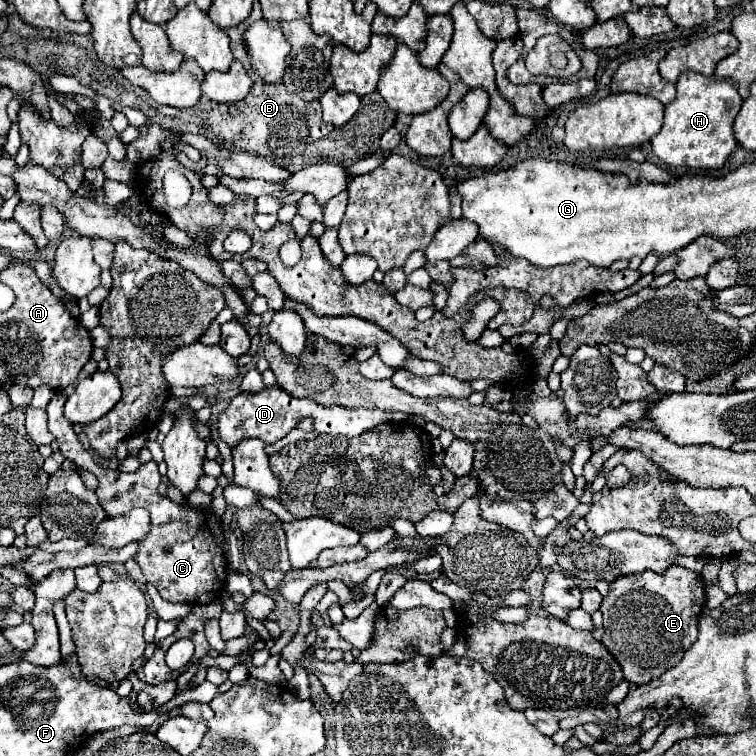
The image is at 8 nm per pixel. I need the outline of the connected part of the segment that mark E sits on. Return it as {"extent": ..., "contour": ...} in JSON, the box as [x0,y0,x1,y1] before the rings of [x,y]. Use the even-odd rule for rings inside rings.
{"extent":[601,566,705,684],"contour":[[[671,566],[665,574],[655,572],[641,572],[641,574],[629,574],[617,578],[609,586],[609,596],[603,598],[601,614],[603,614],[603,638],[601,642],[609,650],[609,654],[619,662],[623,676],[631,684],[645,684],[657,676],[661,676],[665,670],[673,668],[677,662],[681,662],[683,652],[689,650],[689,646],[697,640],[697,622],[699,614],[705,608],[705,586],[703,578],[687,568]],[[653,594],[665,598],[665,600],[653,600]]]}

